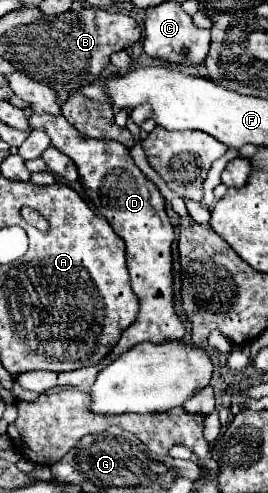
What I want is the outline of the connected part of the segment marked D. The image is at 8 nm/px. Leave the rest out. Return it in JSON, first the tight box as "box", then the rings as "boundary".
{"box":[18,114,186,394],"boundary":[[[62,114],[58,116],[36,116],[30,118],[32,130],[44,130],[52,146],[70,156],[78,168],[78,180],[90,198],[90,202],[96,206],[96,210],[110,222],[114,232],[124,240],[126,244],[126,264],[130,272],[132,290],[140,300],[140,310],[136,320],[124,330],[118,344],[112,348],[112,352],[96,366],[80,368],[76,372],[24,372],[24,376],[18,376],[18,384],[26,390],[32,390],[36,394],[44,394],[50,388],[56,386],[70,386],[70,388],[82,388],[88,390],[98,372],[116,360],[122,352],[130,350],[132,346],[140,342],[162,342],[162,340],[182,340],[186,334],[186,328],[182,320],[178,318],[174,310],[174,276],[172,276],[172,252],[170,246],[174,242],[174,228],[170,224],[170,218],[166,214],[166,200],[162,198],[160,190],[140,172],[140,168],[134,164],[130,152],[120,142],[110,140],[94,140],[82,136]]]}

